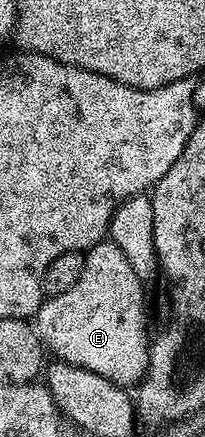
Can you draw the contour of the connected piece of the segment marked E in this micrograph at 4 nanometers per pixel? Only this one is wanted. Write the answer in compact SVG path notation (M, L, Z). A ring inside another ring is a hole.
M112 241L97 243L85 252L85 264L83 265L83 273L79 277L79 281L75 281L75 285L71 285L71 289L67 289L67 293L48 296L48 298L42 302L41 308L38 309L35 316L35 326L38 335L41 336L42 344L44 344L48 350L50 347L50 349L57 354L54 356L56 356L60 362L70 363L83 369L91 369L91 373L99 373L119 387L126 389L132 388L134 385L140 383L141 378L145 376L145 370L149 364L149 345L151 342L151 331L145 328L145 291L141 287L144 287L143 280L135 277L135 269L131 269L131 261L127 261L127 257L123 257L121 250L117 248Z

